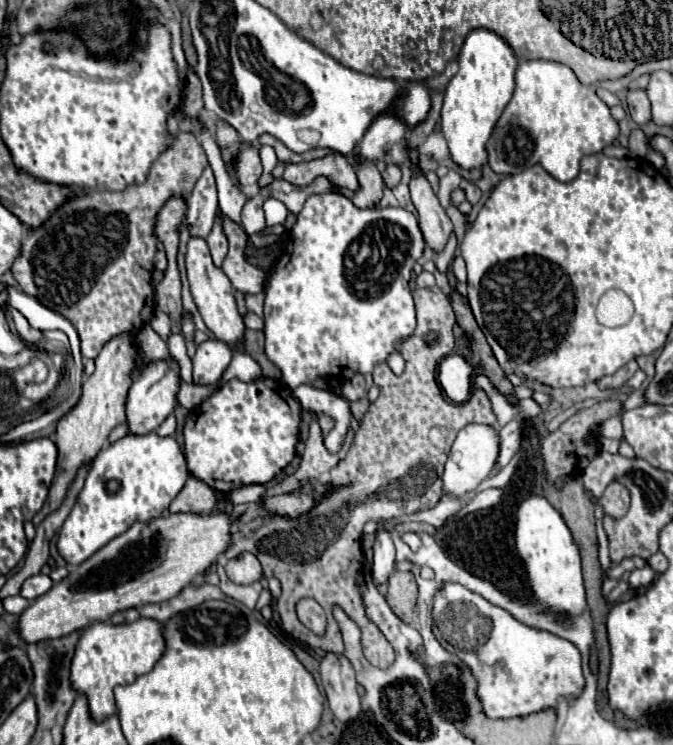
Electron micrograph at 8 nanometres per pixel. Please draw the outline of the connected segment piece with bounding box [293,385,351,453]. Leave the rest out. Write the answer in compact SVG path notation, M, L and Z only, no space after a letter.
M301 385L293 391L293 395L299 399L301 407L307 411L315 411L319 415L331 415L335 419L335 427L333 431L325 437L325 447L335 453L339 451L349 423L351 423L351 411L349 411L349 403L345 399L341 399L339 395L327 391L327 389L315 389L309 385Z

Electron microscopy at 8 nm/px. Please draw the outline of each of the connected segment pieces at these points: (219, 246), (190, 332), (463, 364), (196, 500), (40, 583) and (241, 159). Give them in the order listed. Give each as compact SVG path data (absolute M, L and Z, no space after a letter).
M217 211L215 215L215 223L213 223L213 229L211 233L207 235L207 243L209 243L209 249L211 249L211 255L213 255L213 263L217 267L221 267L225 255L227 255L227 239L225 239L225 233L221 231L221 213Z
M190 315L183 318L181 322L181 329L186 340L187 354L190 358L192 358L196 352L196 345L194 344L195 326Z
M449 355L439 365L439 381L449 399L463 403L471 393L473 367L463 357Z
M189 477L181 493L169 505L171 513L207 513L215 507L215 491L197 477Z
M37 573L37 575L31 575L29 579L25 579L25 583L21 585L21 591L19 591L19 593L21 593L21 597L33 601L33 599L37 599L39 595L47 593L47 591L51 589L51 585L53 585L53 581L51 581L47 575Z
M245 147L241 149L241 155L237 157L235 163L235 173L241 185L253 185L261 177L261 159L255 147Z

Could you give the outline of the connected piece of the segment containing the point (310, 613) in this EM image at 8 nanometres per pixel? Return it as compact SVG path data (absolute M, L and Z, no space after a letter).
M301 599L297 603L297 615L299 615L299 621L311 629L313 633L325 633L325 625L327 625L327 619L325 619L325 611L321 609L321 605L313 599Z

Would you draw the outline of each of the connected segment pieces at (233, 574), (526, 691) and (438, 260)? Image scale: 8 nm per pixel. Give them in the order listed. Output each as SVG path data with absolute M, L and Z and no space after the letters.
M243 553L235 559L229 559L225 565L227 577L237 585L249 585L259 581L261 577L261 565L253 553Z
M447 583L435 597L433 607L433 629L439 643L457 655L463 663L469 665L473 671L479 687L477 695L483 703L483 711L489 717L497 719L509 719L509 717L523 717L529 713L537 713L541 709L557 709L557 697L573 697L579 695L579 691L585 685L583 673L581 673L581 655L577 647L561 637L555 637L547 631L527 627L519 623L515 617L511 617L505 609L491 605L481 595L465 589L459 583Z
M453 232L450 235L444 250L434 259L435 266L441 273L447 272L449 264L455 256L457 245L457 238Z

